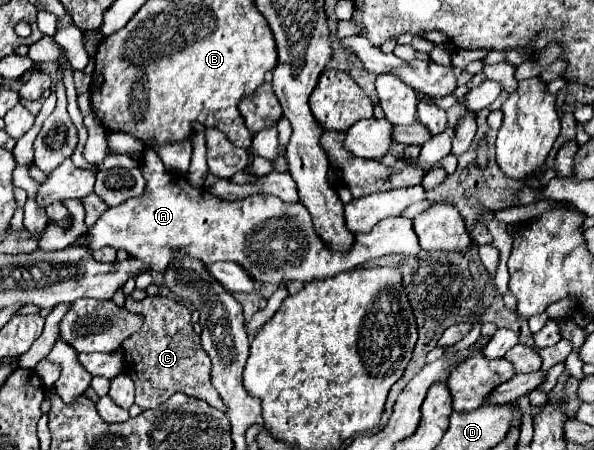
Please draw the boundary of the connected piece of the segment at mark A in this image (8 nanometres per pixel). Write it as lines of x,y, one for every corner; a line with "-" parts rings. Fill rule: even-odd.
144,150
144,166
142,166
142,176
146,180
144,194
134,196
132,200
126,200
124,204
118,204
114,208
108,208
94,224
94,228
88,228
84,236
78,236
72,246
86,246
90,252
96,252
104,246
112,246
116,250
126,250
130,256
146,262
152,266
154,272
164,272
174,258
178,256
192,256
202,260
204,264
214,264
214,262
236,262
240,264
250,276
264,284
280,284
286,280
300,280
300,282
310,282
310,280
322,280
336,276
338,272
352,270
368,260
386,256
386,254
406,254
406,256
416,256
420,252
418,238
412,230
412,220
408,218
388,218
376,224
372,232
366,234
354,234
354,246
348,252
332,252
320,236
316,236
316,230
312,228
312,220
308,216
308,210
300,202
284,202
278,196
272,194
254,194
246,196
244,200
222,200
210,194
204,188
194,188
188,184
184,176
172,176
162,160
156,156
154,150

